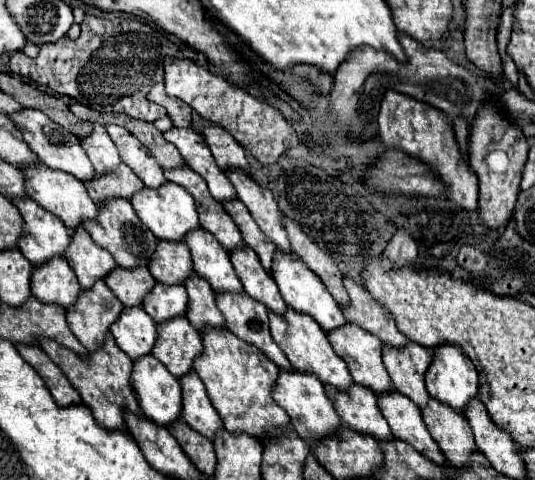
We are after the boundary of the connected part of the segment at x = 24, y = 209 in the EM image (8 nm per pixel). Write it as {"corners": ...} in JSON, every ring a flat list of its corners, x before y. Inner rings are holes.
{"corners":[[21,201,21,205,17,205,17,209,21,211,23,219,25,219,25,237,21,239,21,253,29,259,29,263,33,267,45,265,47,261,51,261,53,257,63,257,69,243,71,243,71,233,69,229,65,229,65,225,61,225,61,221,57,221,53,217,53,213,45,213,45,209,41,209,37,203,31,201]]}

